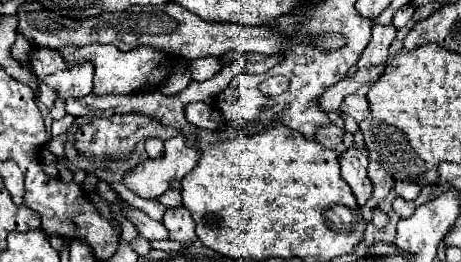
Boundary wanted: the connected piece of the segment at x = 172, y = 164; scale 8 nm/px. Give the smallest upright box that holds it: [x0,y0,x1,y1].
[124,135,198,199]

